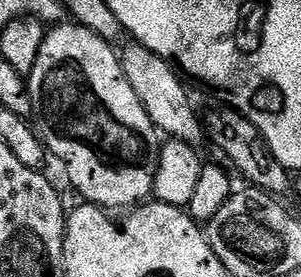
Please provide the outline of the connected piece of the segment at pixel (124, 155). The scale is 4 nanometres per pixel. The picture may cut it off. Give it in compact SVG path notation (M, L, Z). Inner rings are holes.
M79 24L54 25L46 33L45 39L43 40L43 48L39 48L39 60L35 60L33 70L27 76L27 89L29 92L29 102L33 105L31 121L37 131L37 135L41 138L41 143L43 143L46 151L52 157L54 154L65 165L65 170L69 173L70 184L85 197L82 199L86 203L103 206L110 212L125 212L132 207L142 205L152 195L163 142L159 137L157 127L153 125L151 116L147 116L143 104L139 104L139 96L135 96L135 88L131 88L131 84L123 72L118 51L110 43L105 42L99 36L95 36L95 32L91 32Z

